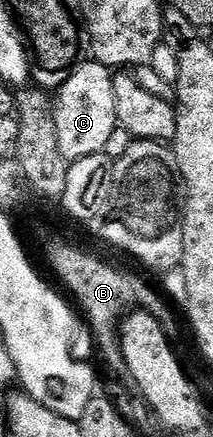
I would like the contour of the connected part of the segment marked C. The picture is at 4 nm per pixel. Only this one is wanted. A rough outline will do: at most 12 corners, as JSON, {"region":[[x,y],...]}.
{"region":[[78,62],[54,98],[59,151],[104,152],[115,131],[114,74]]}

